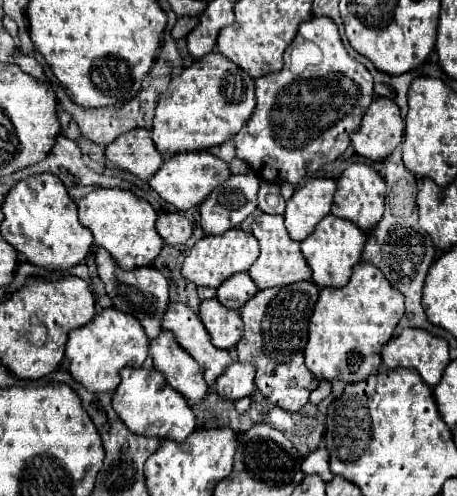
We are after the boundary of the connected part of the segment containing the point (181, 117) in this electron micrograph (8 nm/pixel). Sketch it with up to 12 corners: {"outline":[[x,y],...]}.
{"outline":[[220,53],[170,79],[152,141],[164,155],[222,145],[256,105]]}

